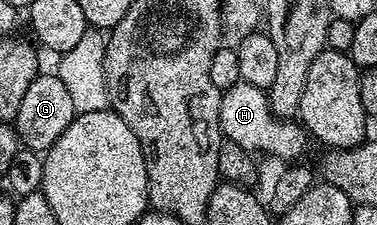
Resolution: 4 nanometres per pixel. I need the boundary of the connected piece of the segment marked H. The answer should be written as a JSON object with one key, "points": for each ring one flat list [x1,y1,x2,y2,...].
{"points":[[243,80,237,81,232,87,222,92,219,115,222,136,252,153,265,153,289,163,300,160,307,143,309,144,308,134,296,120,283,120,274,115,269,106,266,90,251,87,251,83]]}

